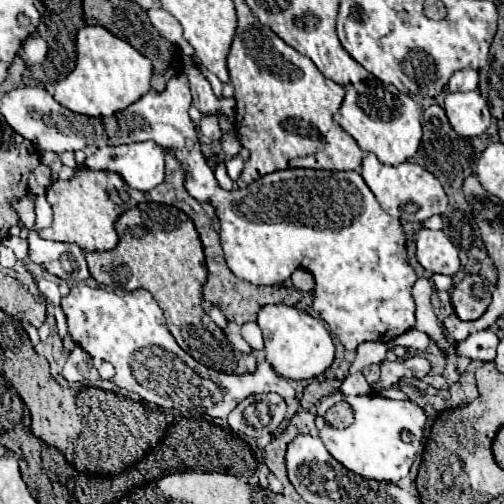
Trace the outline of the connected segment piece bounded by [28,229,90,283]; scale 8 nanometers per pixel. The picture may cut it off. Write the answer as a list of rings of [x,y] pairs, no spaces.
[[[30,229],[28,245],[30,245],[28,251],[30,259],[42,265],[48,273],[70,283],[78,283],[90,277],[84,261],[84,251],[78,245],[44,241],[34,229]]]

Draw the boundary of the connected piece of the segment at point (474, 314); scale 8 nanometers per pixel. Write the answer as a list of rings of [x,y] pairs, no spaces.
[[[466,275],[450,293],[452,307],[462,321],[474,321],[484,315],[492,301],[492,292],[495,286],[491,285],[480,275]]]

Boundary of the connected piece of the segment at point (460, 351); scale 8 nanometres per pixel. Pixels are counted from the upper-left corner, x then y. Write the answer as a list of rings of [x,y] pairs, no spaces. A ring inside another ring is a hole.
[[[486,329],[470,335],[462,343],[456,343],[454,353],[458,357],[468,357],[470,361],[494,361],[498,343],[500,339],[490,329]]]

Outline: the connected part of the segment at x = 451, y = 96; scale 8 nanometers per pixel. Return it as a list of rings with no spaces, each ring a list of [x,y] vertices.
[[[478,91],[448,93],[444,97],[444,109],[452,129],[462,137],[482,135],[492,119],[488,103]]]

